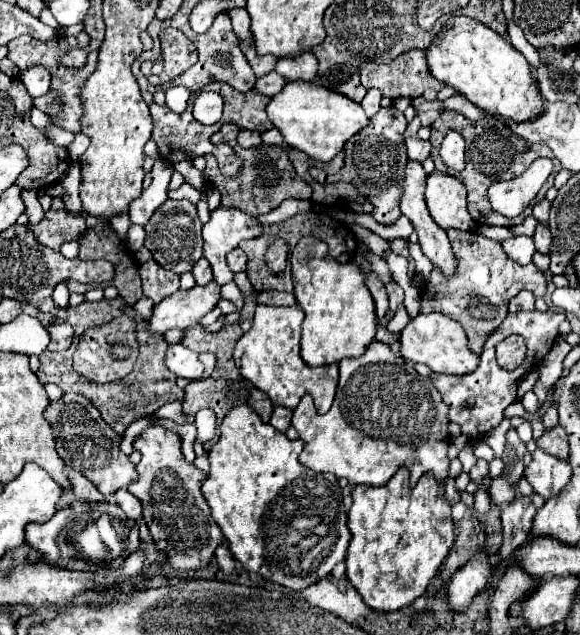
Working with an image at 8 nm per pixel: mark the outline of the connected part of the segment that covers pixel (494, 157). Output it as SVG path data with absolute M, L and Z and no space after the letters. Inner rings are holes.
M457 111L441 113L439 119L431 125L431 139L429 139L429 141L431 141L431 145L433 145L431 157L433 157L433 161L435 161L435 167L437 167L439 171L445 171L445 173L457 177L457 179L467 187L467 209L469 209L469 215L471 215L477 223L503 225L503 227L519 225L521 219L517 219L517 217L515 217L515 219L507 219L507 217L499 215L497 211L493 211L489 199L487 199L487 185L491 185L493 181L509 181L509 179L515 179L515 177L519 177L535 159L539 159L539 157L549 157L549 159L553 161L553 173L551 173L551 177L547 179L547 183L543 185L543 191L541 191L541 193L545 195L547 189L553 187L553 179L555 179L555 175L559 173L561 163L557 163L557 161L553 159L553 153L549 151L549 147L545 147L545 143L537 143L537 145L531 145L531 147L527 149L525 139L513 135L513 131L511 131L503 121L499 121L499 119L487 117L487 119L479 119L479 121L469 121L469 119L467 119L465 115L461 115L461 113L457 113L457 117L455 117L455 113L457 113ZM453 119L455 119L455 123L457 123L455 129L451 129ZM447 131L459 131L461 137L463 137L465 143L467 143L467 153L465 153L465 163L467 163L467 167L465 167L463 171L453 171L453 169L449 169L449 167L441 161L441 157L439 157L439 147L441 147L441 141L443 141L443 137L445 137ZM481 135L501 135L501 137L481 137Z

